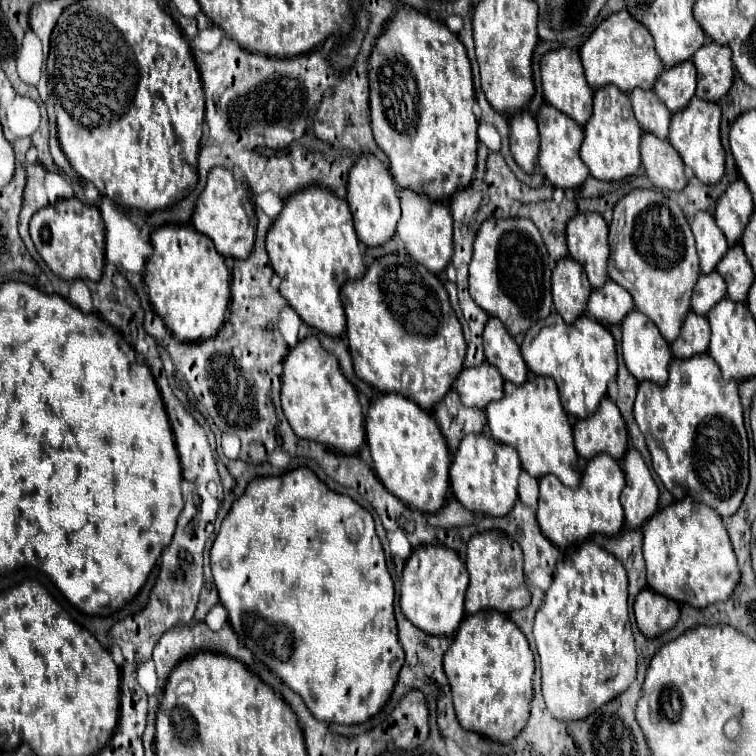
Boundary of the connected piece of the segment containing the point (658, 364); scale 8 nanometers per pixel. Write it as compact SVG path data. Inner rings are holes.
M633 310L633 312L629 312L629 316L625 316L621 330L623 330L623 358L625 358L629 372L633 376L637 376L639 382L649 380L649 382L655 382L657 386L665 386L667 368L669 368L669 362L673 356L671 356L669 344L659 334L659 328L639 310Z

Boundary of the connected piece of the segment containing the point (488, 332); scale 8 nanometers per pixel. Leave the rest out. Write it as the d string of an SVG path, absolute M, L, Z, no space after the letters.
M489 318L489 324L483 332L483 342L487 362L501 372L503 380L509 380L513 384L523 384L527 380L527 364L519 352L517 342L505 330L501 320Z

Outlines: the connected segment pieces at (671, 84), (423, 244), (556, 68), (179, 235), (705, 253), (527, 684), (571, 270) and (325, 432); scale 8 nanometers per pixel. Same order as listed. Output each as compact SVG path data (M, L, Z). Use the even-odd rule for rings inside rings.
M691 60L681 62L673 68L665 68L657 78L653 92L669 108L669 112L679 112L695 96L697 72Z
M401 190L399 198L403 216L397 224L397 234L403 238L409 256L429 268L429 272L441 272L453 256L453 218L449 216L449 206L409 190Z
M559 48L551 50L541 58L541 78L543 78L543 94L549 104L553 104L557 110L573 118L579 126L583 126L593 110L593 90L589 88L585 76L583 76L583 66L579 58L579 50L573 48Z
M174 223L156 227L151 234L151 244L153 254L147 260L145 286L155 312L181 342L215 338L225 322L231 300L231 276L225 266L225 256L215 250L205 234L191 226Z
M699 212L691 222L695 240L697 240L697 252L701 258L701 272L709 274L717 268L721 256L729 250L729 244L723 236L723 232L717 228L713 214Z
M479 612L477 616L467 616L457 630L457 638L445 654L445 674L451 684L453 706L459 724L465 730L477 732L493 742L509 744L527 724L533 700L533 654L525 634L503 614Z
M561 258L553 270L553 304L567 324L573 324L585 314L585 304L591 294L589 280L581 264L573 258Z
M309 336L289 350L283 362L281 382L283 412L299 438L325 444L343 454L359 452L365 442L365 420L357 390L341 374L337 358L323 350L317 338Z

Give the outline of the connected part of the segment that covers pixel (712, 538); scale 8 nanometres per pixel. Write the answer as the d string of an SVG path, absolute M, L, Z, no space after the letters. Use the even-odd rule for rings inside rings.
M683 498L679 502L673 502L671 506L659 510L655 516L651 516L643 526L643 558L647 566L647 584L657 594L663 594L675 602L689 604L695 608L709 606L713 602L725 602L733 588L737 586L739 564L737 556L733 552L733 544L729 540L729 534L725 532L725 526L721 524L721 516L713 512L713 508L693 502L691 498Z

